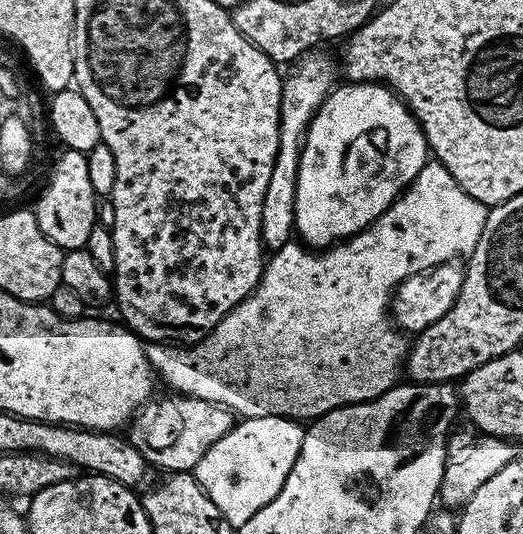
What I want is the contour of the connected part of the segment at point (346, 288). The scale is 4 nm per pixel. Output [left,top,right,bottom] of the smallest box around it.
[145,159,489,423]

